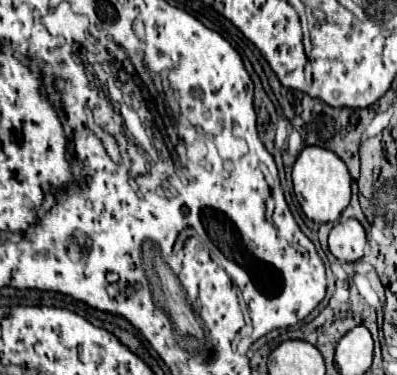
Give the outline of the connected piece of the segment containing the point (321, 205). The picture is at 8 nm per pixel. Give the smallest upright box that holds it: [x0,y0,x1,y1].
[292,146,350,222]

